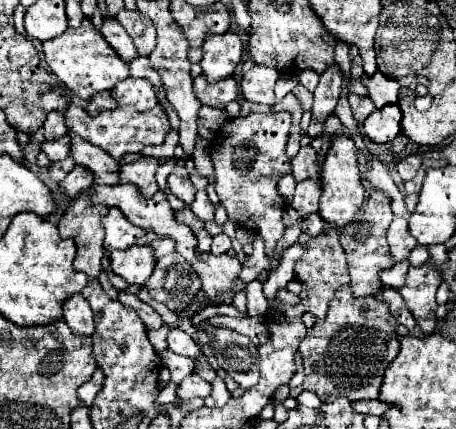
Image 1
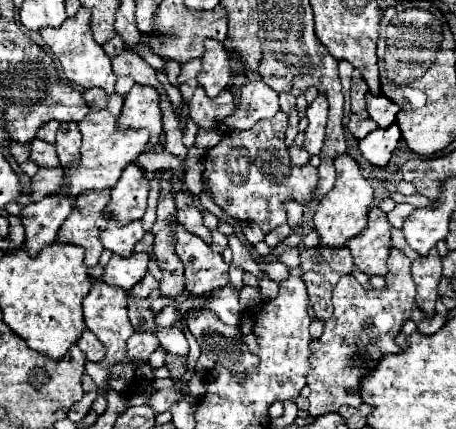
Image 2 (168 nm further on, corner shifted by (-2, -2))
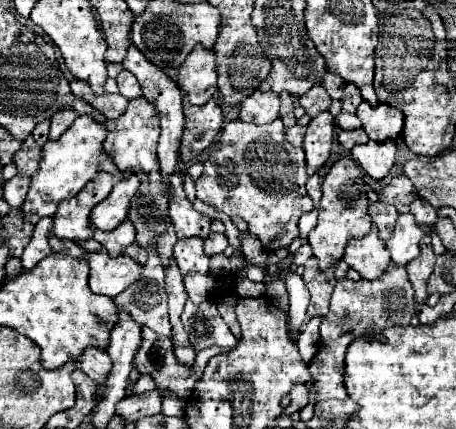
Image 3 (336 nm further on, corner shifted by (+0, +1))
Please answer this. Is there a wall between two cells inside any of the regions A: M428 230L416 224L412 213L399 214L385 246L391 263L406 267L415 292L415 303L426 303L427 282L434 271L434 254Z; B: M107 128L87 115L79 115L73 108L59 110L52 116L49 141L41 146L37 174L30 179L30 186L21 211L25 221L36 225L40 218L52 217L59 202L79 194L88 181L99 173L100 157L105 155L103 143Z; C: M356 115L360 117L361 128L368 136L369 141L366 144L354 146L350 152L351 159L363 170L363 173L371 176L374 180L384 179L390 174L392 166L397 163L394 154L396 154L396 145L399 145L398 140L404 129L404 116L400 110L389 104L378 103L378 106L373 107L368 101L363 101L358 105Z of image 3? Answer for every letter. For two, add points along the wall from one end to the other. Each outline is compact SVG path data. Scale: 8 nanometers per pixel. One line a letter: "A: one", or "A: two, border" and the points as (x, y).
A: two, border (427, 234), (419, 240), (418, 255), (406, 266)
B: two, border (78, 114), (73, 122), (57, 138), (49, 139)
C: two, border (369, 141), (382, 142), (391, 139), (397, 142)

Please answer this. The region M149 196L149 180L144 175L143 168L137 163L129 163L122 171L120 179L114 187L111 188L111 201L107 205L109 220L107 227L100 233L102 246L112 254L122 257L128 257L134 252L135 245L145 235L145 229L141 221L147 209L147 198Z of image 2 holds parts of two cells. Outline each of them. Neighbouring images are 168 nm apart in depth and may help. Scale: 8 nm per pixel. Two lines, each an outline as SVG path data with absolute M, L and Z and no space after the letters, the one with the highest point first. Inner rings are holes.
M129 163L116 185L111 188L111 201L107 205L107 212L120 224L141 220L147 209L148 196L149 180L146 179L143 168L137 163Z
M109 216L107 227L100 233L102 246L112 254L128 257L134 252L135 245L145 235L145 229L140 219L120 224L113 216Z

